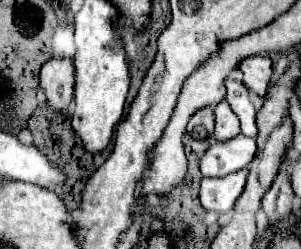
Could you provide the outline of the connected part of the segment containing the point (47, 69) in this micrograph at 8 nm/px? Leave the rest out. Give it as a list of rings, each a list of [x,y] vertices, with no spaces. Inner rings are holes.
[[[48,60],[40,70],[40,88],[44,90],[44,102],[54,112],[64,114],[72,102],[72,60]]]

